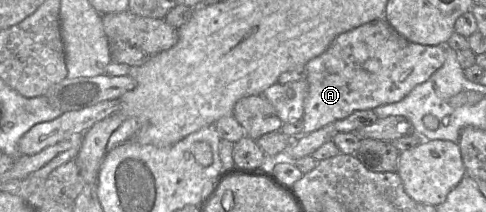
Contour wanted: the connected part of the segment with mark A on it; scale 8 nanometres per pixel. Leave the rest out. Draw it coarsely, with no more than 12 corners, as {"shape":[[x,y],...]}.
{"shape":[[377,19],[305,65],[303,134],[399,102],[446,59]]}

